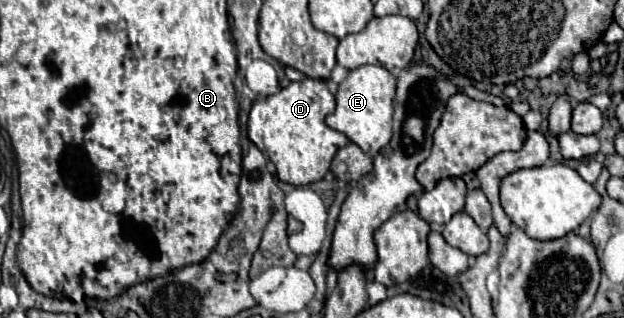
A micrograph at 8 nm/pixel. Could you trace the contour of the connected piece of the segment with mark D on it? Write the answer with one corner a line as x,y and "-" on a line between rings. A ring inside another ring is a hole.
325,80
291,82
277,94
255,100
249,112
249,138
275,164
281,182
305,186
321,180
331,166
339,148
349,144
349,138
325,124
325,116
335,110
335,96
329,92

